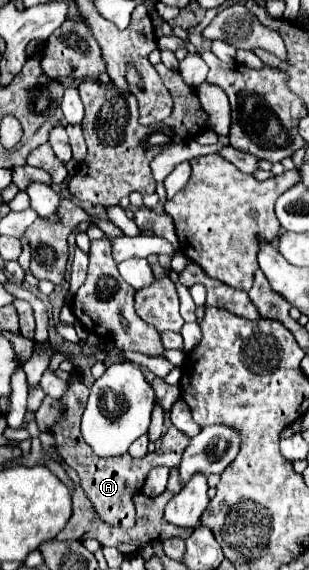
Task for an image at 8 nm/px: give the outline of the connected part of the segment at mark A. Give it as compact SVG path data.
M71 376L67 380L67 384L69 384L69 388L61 396L61 404L65 408L65 412L63 412L61 420L51 428L57 452L67 462L67 466L77 472L77 476L81 480L81 488L85 490L87 498L93 502L99 518L103 518L111 526L131 528L135 524L135 506L131 500L133 494L137 494L141 490L151 468L161 466L161 464L179 466L179 458L181 458L189 438L183 436L181 431L171 425L167 432L161 436L161 448L157 454L149 452L143 458L131 458L129 454L121 454L121 456L113 456L113 458L101 458L91 450L91 446L87 446L87 442L83 440L81 430L79 430L81 408L85 408L85 402L89 398L89 388L81 382L79 376Z

